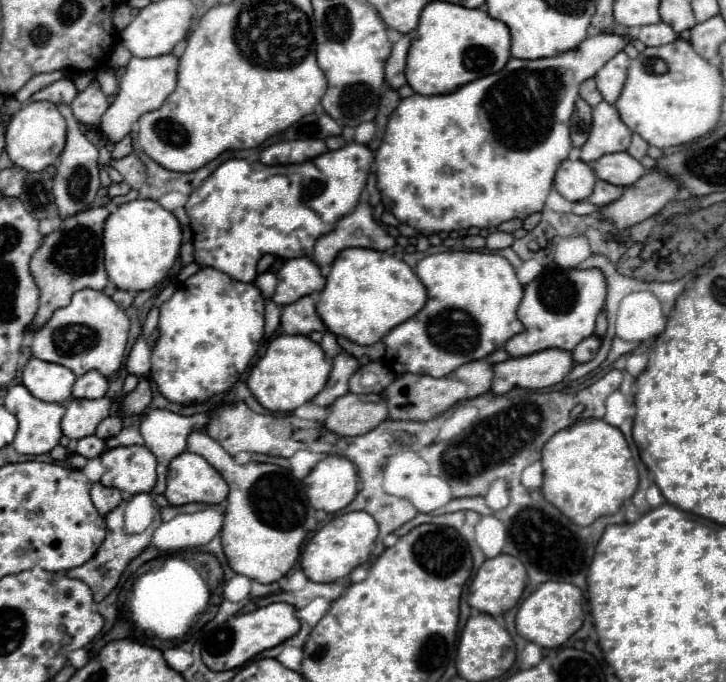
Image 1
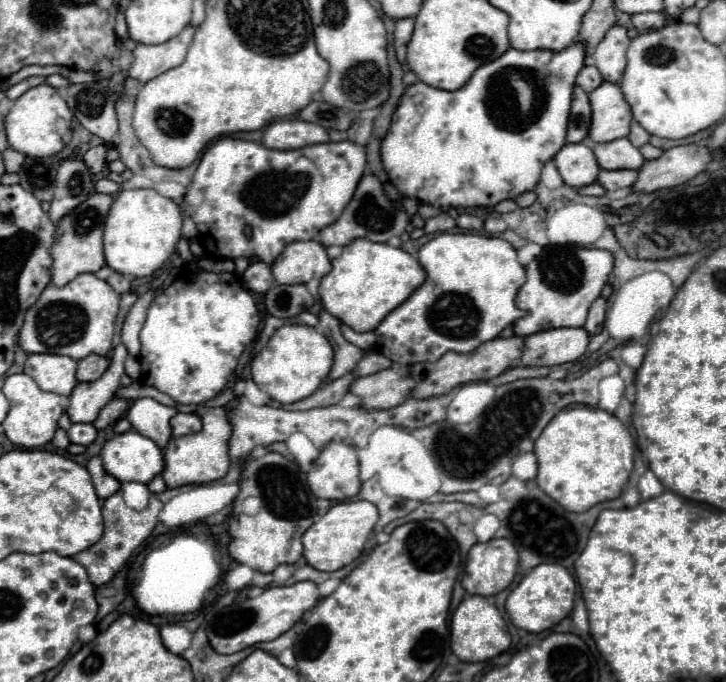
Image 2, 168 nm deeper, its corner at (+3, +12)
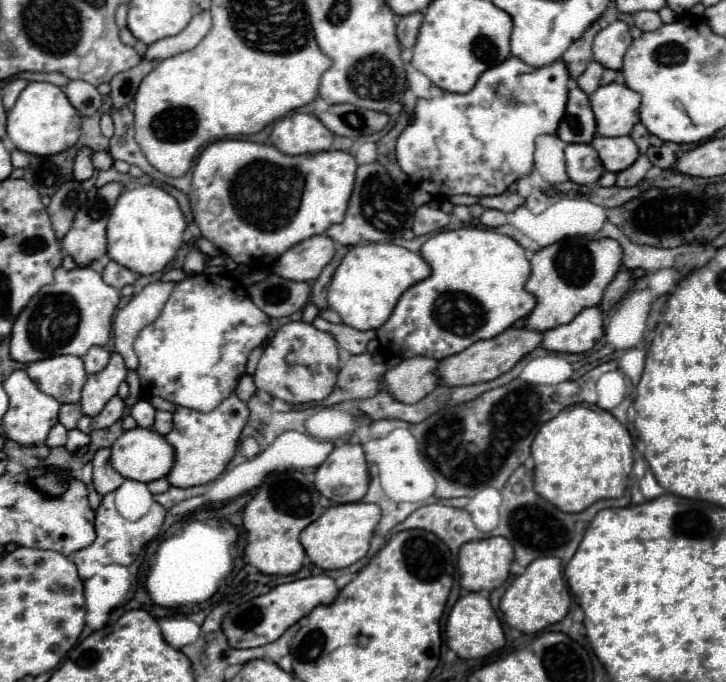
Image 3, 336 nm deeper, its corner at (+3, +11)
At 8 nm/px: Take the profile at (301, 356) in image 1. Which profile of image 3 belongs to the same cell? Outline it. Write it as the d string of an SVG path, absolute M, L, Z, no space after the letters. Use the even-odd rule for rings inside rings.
M290 322L282 326L266 346L254 372L254 384L258 390L264 390L272 398L280 398L290 404L324 400L326 396L330 396L330 390L334 390L336 378L338 378L336 338L328 332L316 330L308 322Z

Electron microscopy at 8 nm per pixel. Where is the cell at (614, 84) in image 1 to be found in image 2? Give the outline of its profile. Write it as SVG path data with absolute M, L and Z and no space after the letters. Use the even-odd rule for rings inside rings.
M614 25L606 37L598 43L592 63L602 73L604 81L618 83L622 79L624 67L626 67L626 51L628 51L630 39L626 35L626 29L620 25Z

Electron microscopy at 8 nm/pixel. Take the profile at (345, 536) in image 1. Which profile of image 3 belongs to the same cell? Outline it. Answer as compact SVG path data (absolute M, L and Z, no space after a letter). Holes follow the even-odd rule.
M366 502L338 504L328 508L316 522L312 522L306 530L302 530L300 542L312 564L316 564L318 568L322 570L346 568L366 556L370 548L370 538L378 522L380 522L380 508L376 504Z

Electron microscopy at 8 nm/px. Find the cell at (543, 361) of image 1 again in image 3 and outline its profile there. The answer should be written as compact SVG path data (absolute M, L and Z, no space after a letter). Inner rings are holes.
M590 306L582 310L572 322L544 332L542 346L552 352L588 352L604 334L602 320L602 310L598 310L598 306Z

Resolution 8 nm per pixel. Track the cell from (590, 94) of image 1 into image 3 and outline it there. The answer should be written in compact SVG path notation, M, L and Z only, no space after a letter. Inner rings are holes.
M590 62L588 68L584 70L584 74L576 80L576 84L578 84L578 88L584 90L586 94L592 94L596 88L600 88L602 84L614 82L616 78L618 78L618 72L608 70L608 68L604 68L602 64L598 64L598 62Z

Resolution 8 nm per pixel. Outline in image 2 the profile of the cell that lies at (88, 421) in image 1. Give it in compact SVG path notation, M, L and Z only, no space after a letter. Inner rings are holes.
M120 343L112 351L112 361L106 373L92 383L78 383L70 393L70 405L66 409L72 423L92 423L100 409L116 395L120 387L120 377L124 375L126 347Z

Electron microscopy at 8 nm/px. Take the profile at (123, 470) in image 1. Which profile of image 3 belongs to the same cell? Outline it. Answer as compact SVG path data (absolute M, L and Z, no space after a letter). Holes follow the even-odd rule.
M134 428L134 430L126 430L114 442L110 460L112 460L114 470L120 472L124 478L138 480L138 482L154 482L154 480L168 476L168 472L174 464L174 448L158 432L146 430L146 428Z

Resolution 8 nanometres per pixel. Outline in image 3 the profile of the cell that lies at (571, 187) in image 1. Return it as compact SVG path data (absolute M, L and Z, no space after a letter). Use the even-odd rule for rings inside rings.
M570 144L566 148L566 168L568 168L570 180L576 184L584 184L584 186L598 184L604 172L604 166L596 150L592 148L592 144L586 144L586 146Z

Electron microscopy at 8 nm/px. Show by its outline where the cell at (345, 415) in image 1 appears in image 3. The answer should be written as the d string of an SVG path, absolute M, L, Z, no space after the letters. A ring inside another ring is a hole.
M414 356L402 360L398 366L386 372L384 388L400 402L414 404L428 396L438 386L438 360L426 356Z

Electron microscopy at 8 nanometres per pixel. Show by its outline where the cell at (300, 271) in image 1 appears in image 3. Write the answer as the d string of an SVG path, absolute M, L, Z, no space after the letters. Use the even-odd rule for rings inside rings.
M320 234L286 250L286 254L278 258L274 272L288 280L312 282L320 276L322 268L332 260L334 252L334 240L326 234Z

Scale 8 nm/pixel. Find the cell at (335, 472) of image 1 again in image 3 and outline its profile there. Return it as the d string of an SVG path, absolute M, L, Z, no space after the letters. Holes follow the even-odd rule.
M350 442L336 446L314 476L316 490L336 504L362 500L368 484L370 476L362 444Z

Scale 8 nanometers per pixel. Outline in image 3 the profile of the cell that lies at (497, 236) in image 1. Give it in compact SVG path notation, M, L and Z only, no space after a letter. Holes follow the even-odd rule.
M484 210L480 216L480 222L488 228L498 228L506 224L506 214L500 210Z

